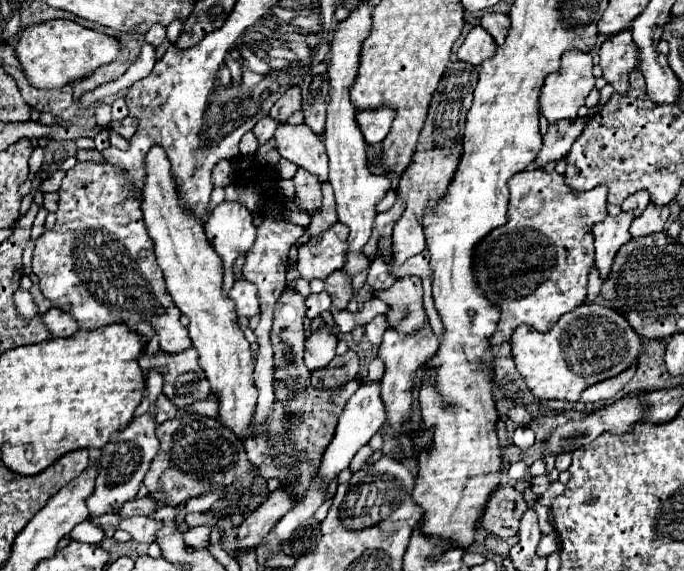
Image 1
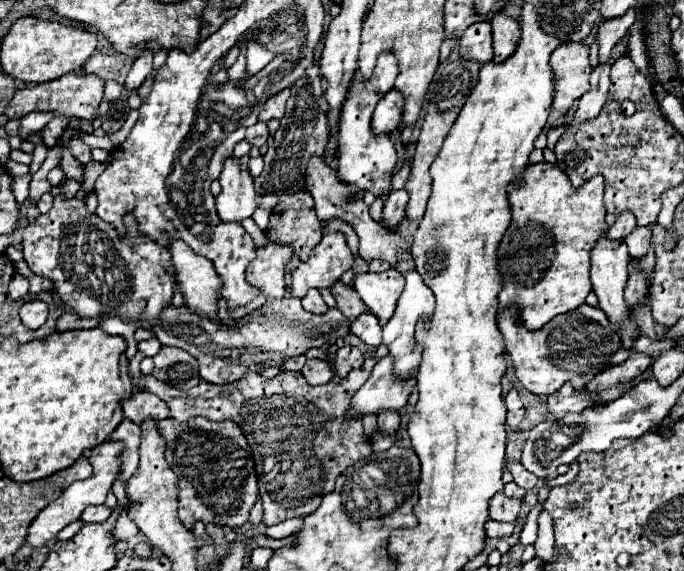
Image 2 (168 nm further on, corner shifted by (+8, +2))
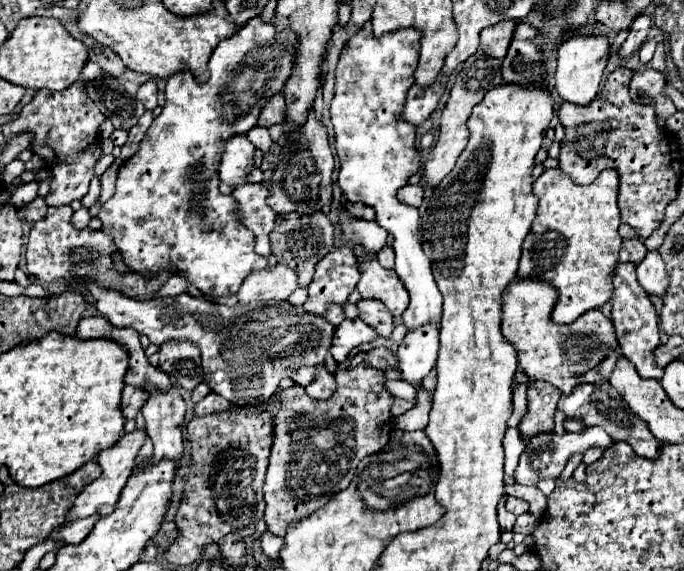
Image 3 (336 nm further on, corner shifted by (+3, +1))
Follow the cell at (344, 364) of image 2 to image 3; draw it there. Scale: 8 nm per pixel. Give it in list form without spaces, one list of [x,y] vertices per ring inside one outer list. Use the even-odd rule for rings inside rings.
[[[372,348],[368,352],[364,352],[364,364],[372,366],[372,368],[378,368],[378,370],[384,370],[386,366],[396,366],[396,356],[388,350],[388,348]]]

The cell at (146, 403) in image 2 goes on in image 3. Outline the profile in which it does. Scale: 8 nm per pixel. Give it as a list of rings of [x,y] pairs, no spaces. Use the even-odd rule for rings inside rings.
[[[126,386],[124,392],[122,392],[122,414],[126,418],[136,418],[136,414],[140,412],[140,408],[144,406],[146,400],[148,400],[148,392],[146,390]]]

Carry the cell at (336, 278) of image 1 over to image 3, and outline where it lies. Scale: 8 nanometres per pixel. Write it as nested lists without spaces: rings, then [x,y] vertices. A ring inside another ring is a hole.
[[[362,298],[356,306],[360,310],[360,320],[364,320],[366,324],[372,324],[372,328],[376,328],[376,332],[382,338],[388,338],[392,334],[394,316],[384,308],[384,304],[380,300]]]

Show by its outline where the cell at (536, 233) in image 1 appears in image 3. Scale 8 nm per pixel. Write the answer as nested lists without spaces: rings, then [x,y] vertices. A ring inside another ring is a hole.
[[[548,168],[534,182],[534,194],[538,196],[538,214],[522,244],[518,278],[550,282],[558,292],[550,318],[556,324],[570,324],[612,296],[612,272],[622,246],[616,204],[618,172],[602,170],[592,184],[578,186],[560,168]]]

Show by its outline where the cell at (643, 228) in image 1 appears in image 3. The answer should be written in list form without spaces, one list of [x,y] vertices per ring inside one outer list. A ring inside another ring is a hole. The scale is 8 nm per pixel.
[[[650,250],[638,264],[636,264],[636,274],[638,282],[648,294],[662,296],[666,284],[666,270],[664,270],[664,260],[658,254],[658,250]]]

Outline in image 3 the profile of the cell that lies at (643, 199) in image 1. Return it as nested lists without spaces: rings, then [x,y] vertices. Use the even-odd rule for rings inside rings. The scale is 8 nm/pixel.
[[[630,238],[630,240],[624,240],[624,244],[620,248],[620,260],[622,262],[636,262],[636,260],[642,260],[644,252],[648,252],[644,246],[644,240]]]

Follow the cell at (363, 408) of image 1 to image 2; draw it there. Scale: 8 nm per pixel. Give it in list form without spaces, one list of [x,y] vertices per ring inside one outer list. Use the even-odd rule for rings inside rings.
[[[383,357],[371,371],[367,383],[353,395],[353,413],[381,413],[383,409],[399,411],[413,393],[411,379],[391,379],[391,357]]]

